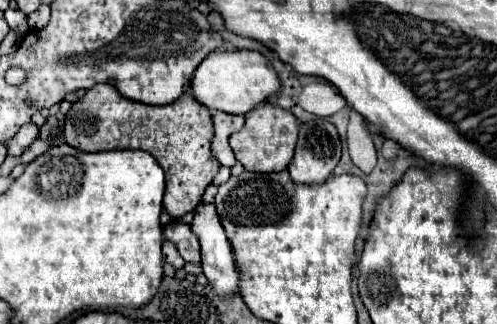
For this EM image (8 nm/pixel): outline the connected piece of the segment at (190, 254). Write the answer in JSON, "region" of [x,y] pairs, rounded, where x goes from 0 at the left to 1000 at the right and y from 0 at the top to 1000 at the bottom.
{"region":[[[344,685],[332,698],[328,710],[332,735],[340,747],[352,753],[352,765],[360,765],[360,784],[368,790],[372,809],[388,809],[400,815],[400,741],[396,728],[384,716],[380,691],[364,691],[364,685]]]}

